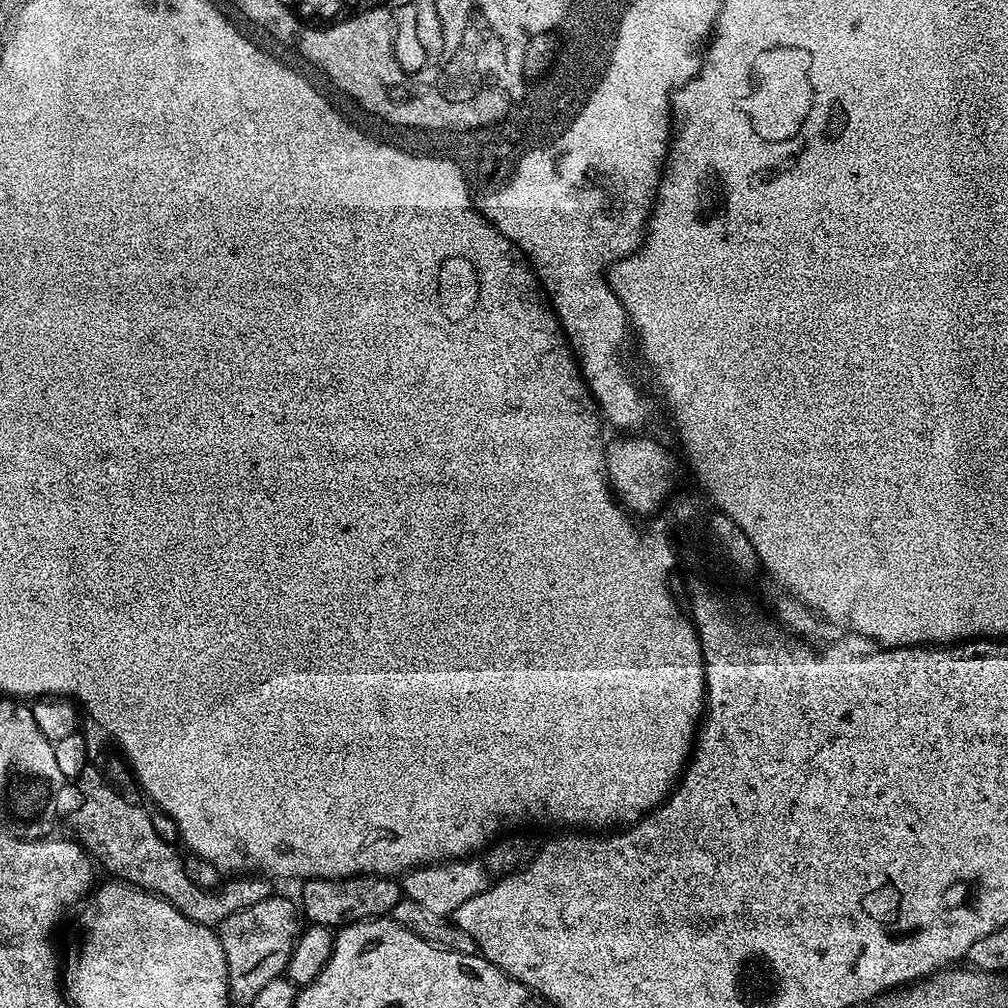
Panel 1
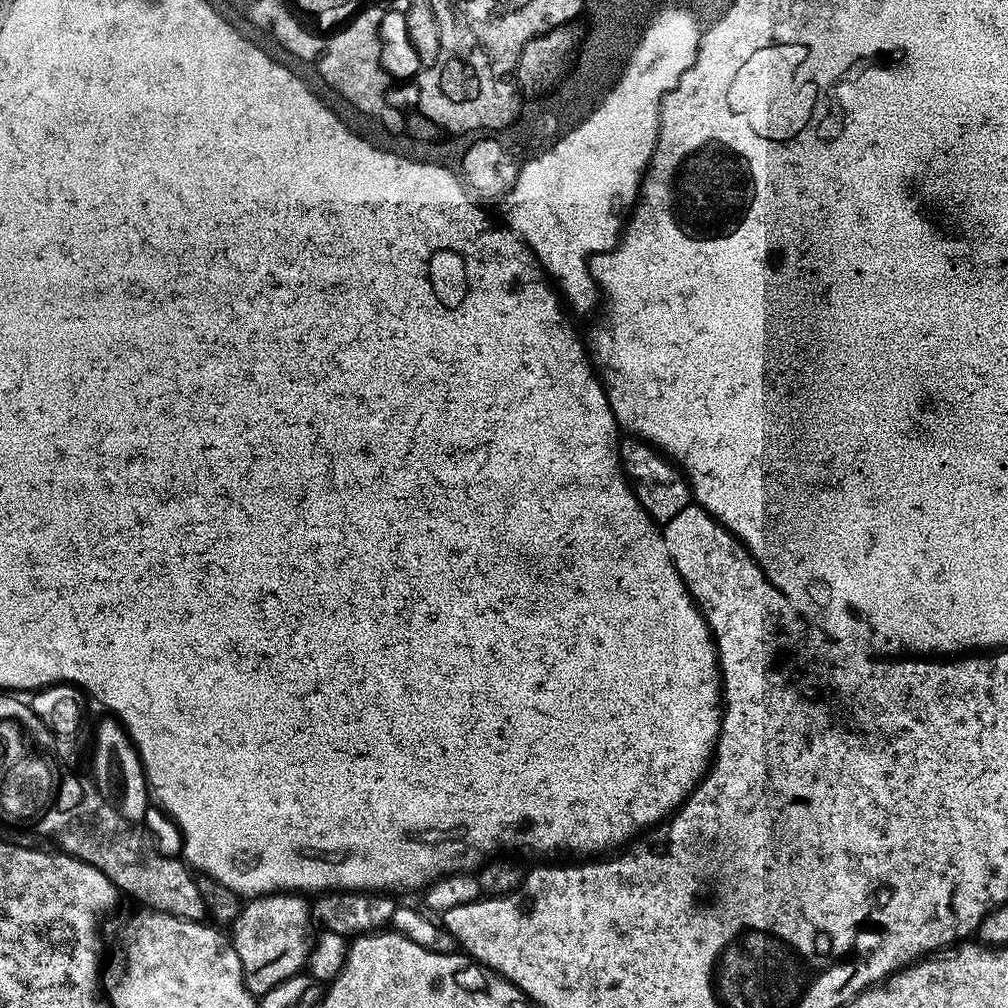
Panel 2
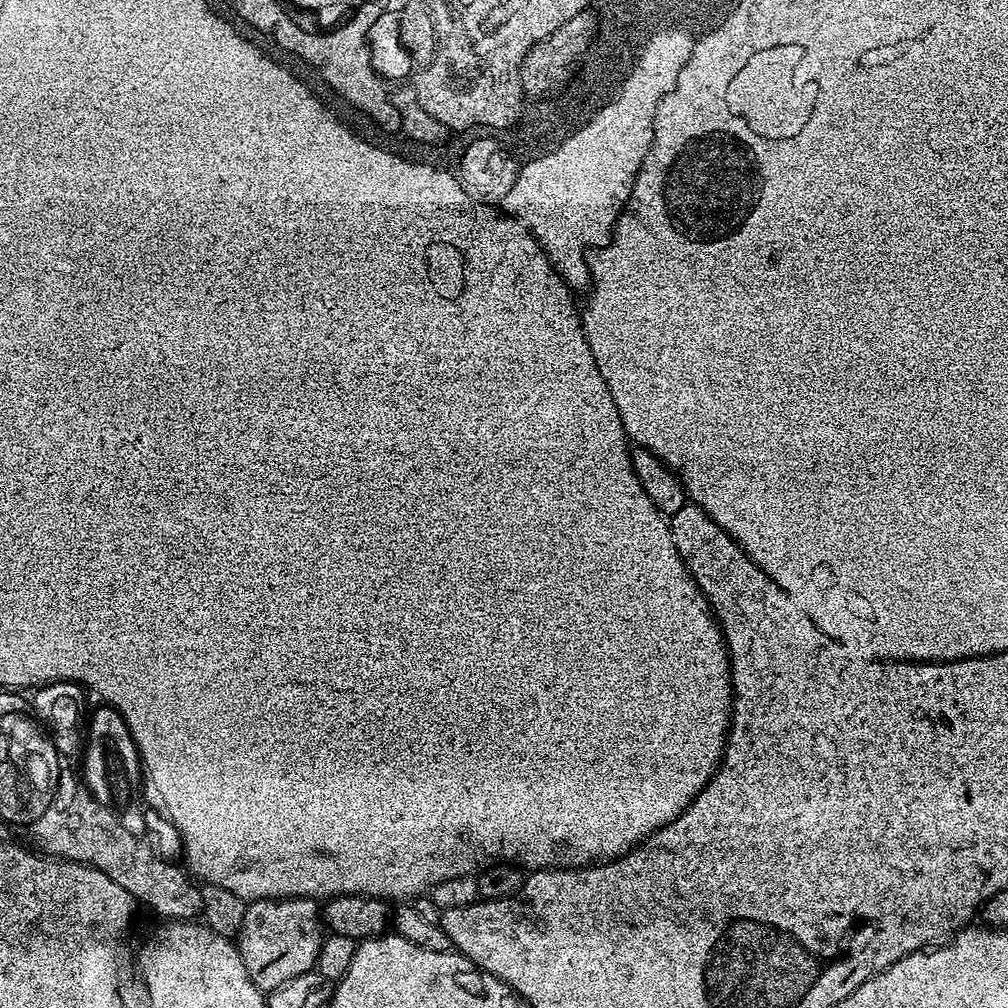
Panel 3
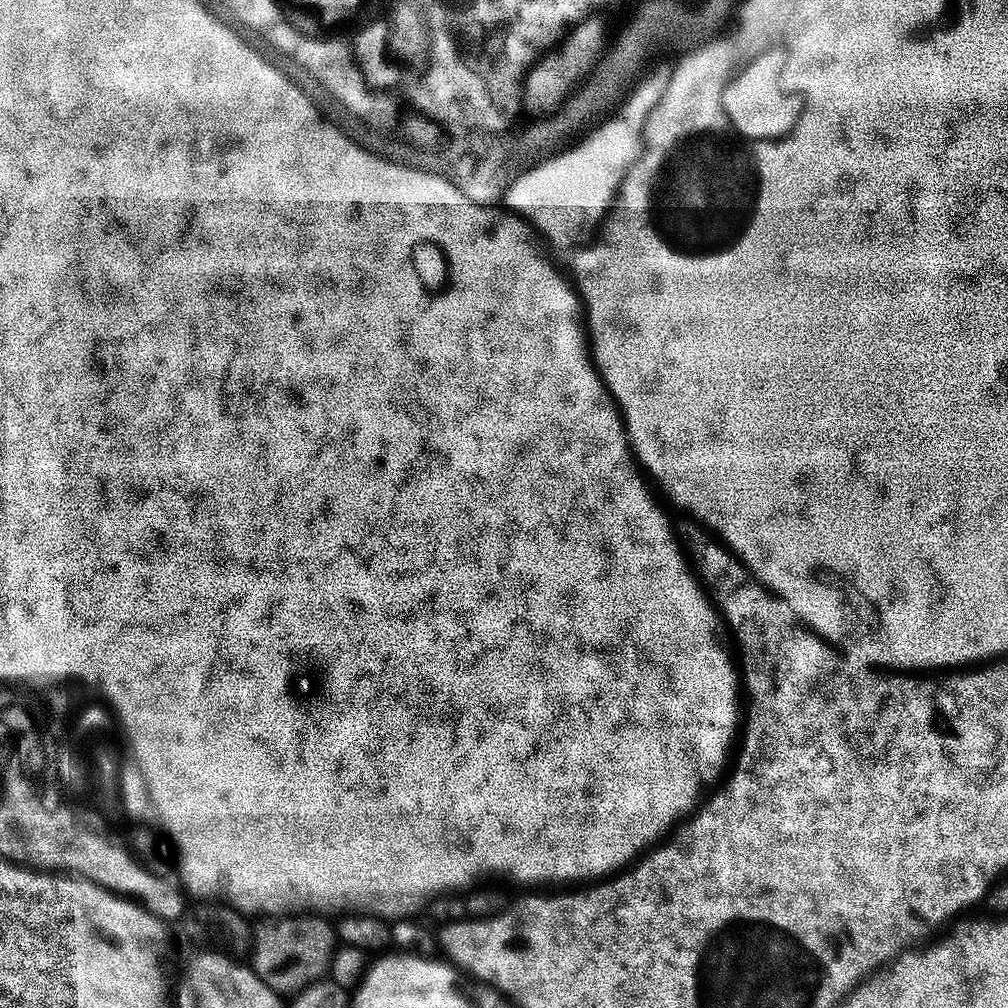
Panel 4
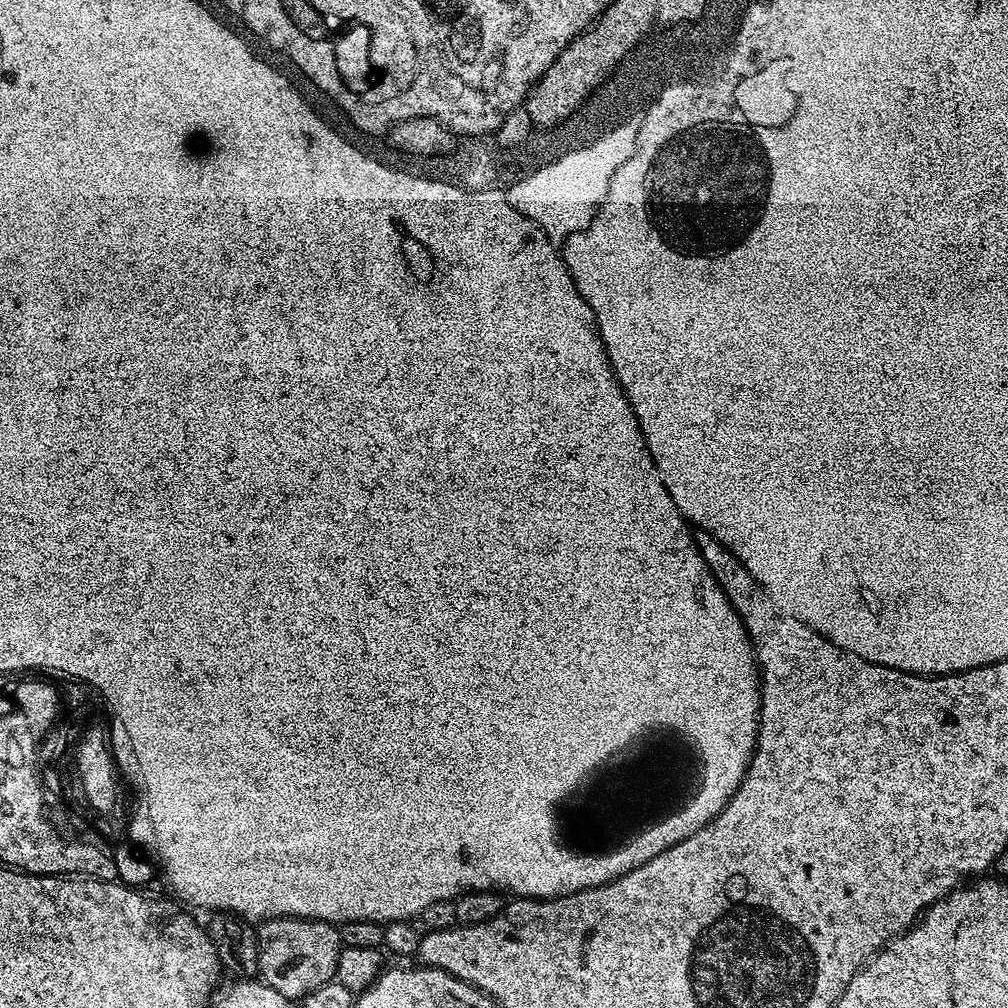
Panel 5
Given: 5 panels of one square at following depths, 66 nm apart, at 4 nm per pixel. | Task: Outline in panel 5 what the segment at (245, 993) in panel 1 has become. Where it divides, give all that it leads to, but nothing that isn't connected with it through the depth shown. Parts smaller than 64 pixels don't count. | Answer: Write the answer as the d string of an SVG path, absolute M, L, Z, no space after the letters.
M280 914L259 925L256 941L260 963L259 979L278 990L278 994L299 1001L334 980L342 947L340 929L335 923Z

